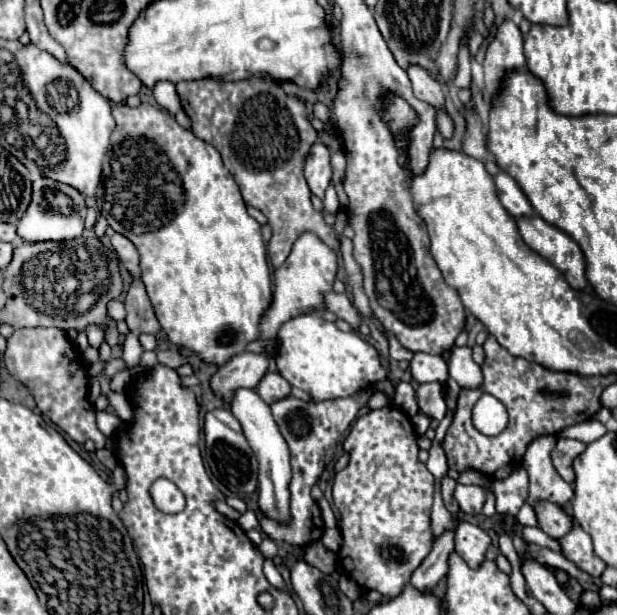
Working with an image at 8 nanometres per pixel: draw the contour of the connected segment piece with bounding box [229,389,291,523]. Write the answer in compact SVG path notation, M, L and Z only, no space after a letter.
M239 389L235 391L229 403L229 409L239 419L243 433L259 461L259 509L261 513L277 523L287 523L291 519L291 513L289 513L289 481L291 481L289 447L271 415L269 405L255 393L255 389Z

